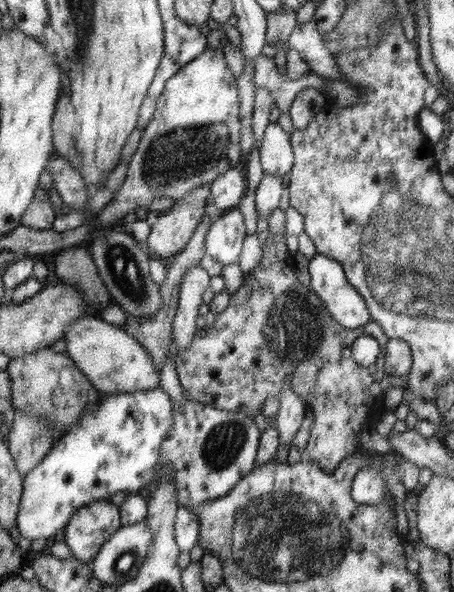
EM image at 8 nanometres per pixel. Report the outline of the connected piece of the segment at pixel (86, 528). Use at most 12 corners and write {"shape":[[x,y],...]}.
{"shape":[[109,499],[80,508],[63,529],[78,561],[94,560],[123,527]]}

